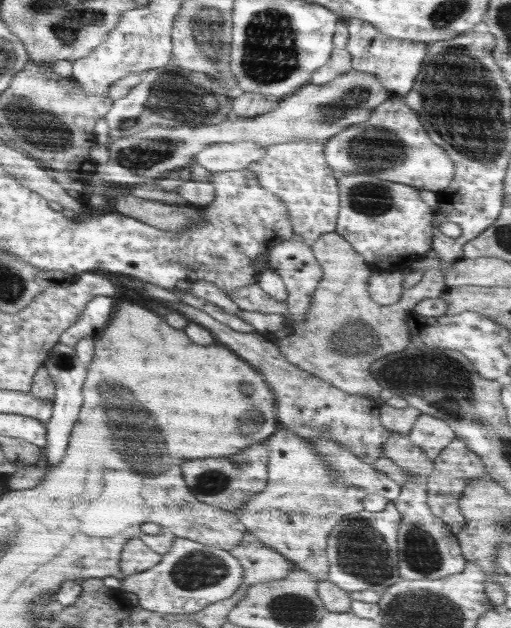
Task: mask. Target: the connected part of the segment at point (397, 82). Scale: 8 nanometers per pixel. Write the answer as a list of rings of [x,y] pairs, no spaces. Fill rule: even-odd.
[[[347,18],[347,29],[349,29],[347,51],[353,57],[351,59],[353,69],[374,73],[379,79],[379,85],[383,85],[383,89],[387,89],[390,96],[397,96],[398,98],[407,96],[413,83],[415,83],[415,77],[419,75],[419,69],[421,69],[421,63],[425,59],[428,45],[393,39],[393,37],[383,35],[373,25],[365,23],[361,19]]]

